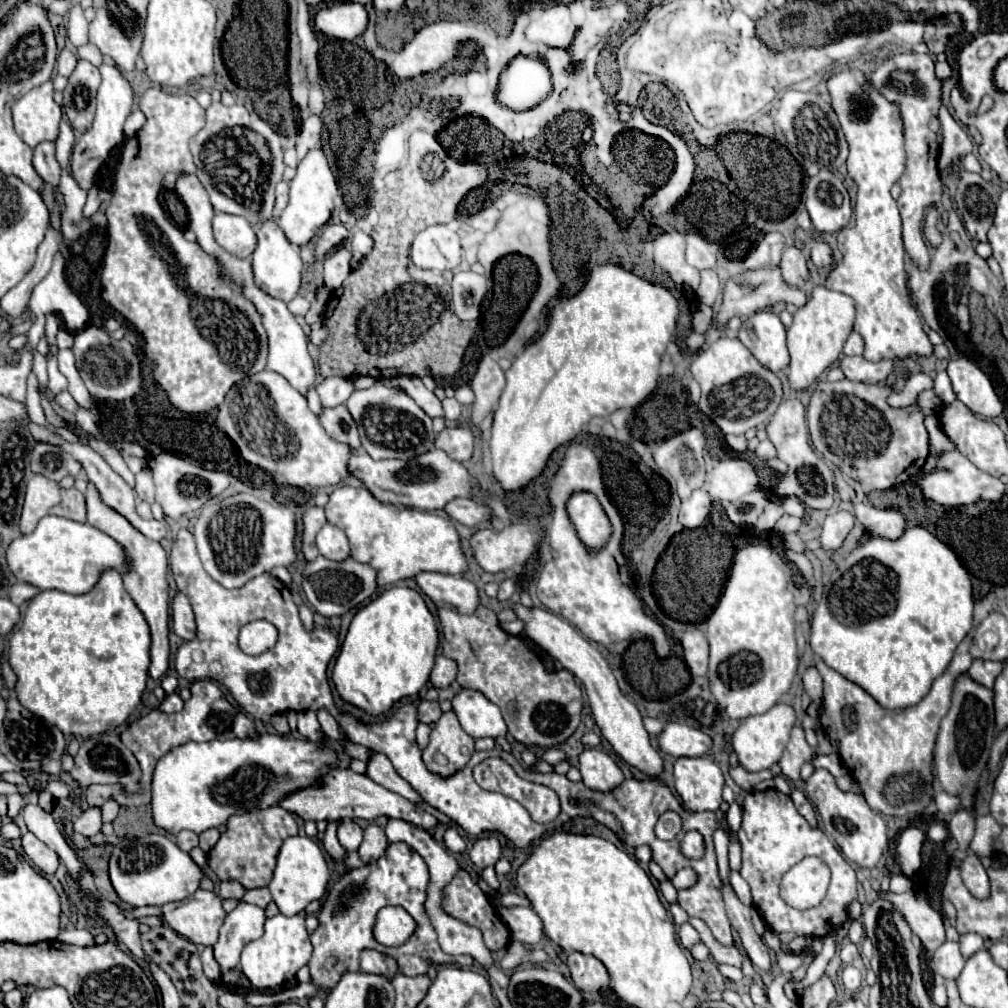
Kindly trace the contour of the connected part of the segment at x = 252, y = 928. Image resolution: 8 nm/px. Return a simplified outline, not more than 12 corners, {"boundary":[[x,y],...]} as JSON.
{"boundary":[[239,901],[213,953],[223,971],[263,935],[265,911]]}

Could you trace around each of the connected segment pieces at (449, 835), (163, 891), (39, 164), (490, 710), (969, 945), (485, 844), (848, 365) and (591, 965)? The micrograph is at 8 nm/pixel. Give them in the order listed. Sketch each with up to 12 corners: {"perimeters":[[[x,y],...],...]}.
{"perimeters":[[[447,829],[443,841],[453,853],[465,851],[465,841],[455,829]],[[169,837],[121,839],[109,859],[133,907],[193,895],[203,869]],[[39,143],[33,167],[39,177],[59,187],[61,165],[53,143]],[[461,689],[453,711],[471,737],[505,737],[507,725],[483,693]],[[965,933],[959,939],[961,955],[969,959],[983,949],[977,933]],[[481,837],[469,851],[479,867],[495,865],[501,857],[497,837]],[[843,357],[845,377],[885,385],[895,369],[889,359],[871,363],[865,357]],[[569,953],[567,967],[583,993],[609,985],[605,965],[593,955]]]}

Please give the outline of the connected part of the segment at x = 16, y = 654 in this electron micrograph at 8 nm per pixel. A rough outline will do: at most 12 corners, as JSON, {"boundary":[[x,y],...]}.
{"boundary":[[109,569],[41,591],[9,641],[15,691],[65,735],[147,687],[149,625]]}

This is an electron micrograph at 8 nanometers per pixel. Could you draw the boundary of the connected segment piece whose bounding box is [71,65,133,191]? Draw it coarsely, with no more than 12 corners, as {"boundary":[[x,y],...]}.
{"boundary":[[101,65],[93,127],[71,155],[71,177],[85,191],[125,139],[133,89]]}

